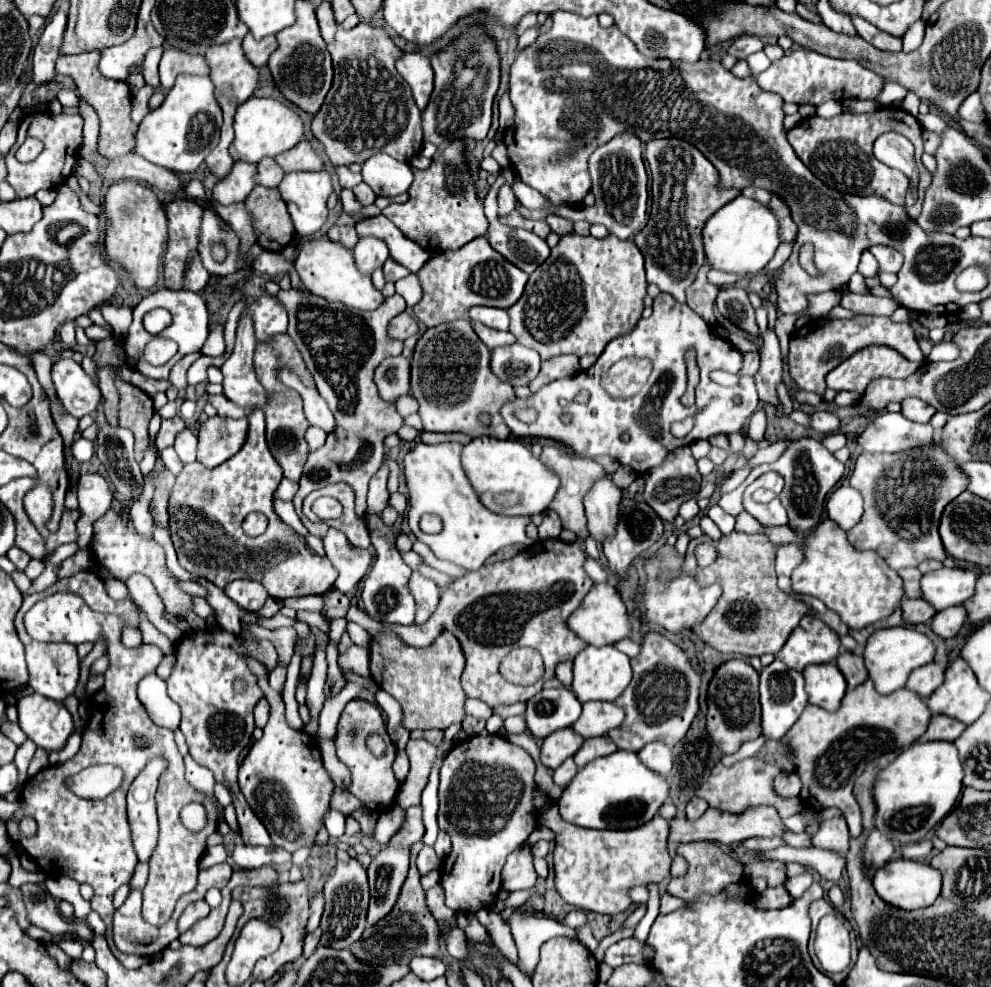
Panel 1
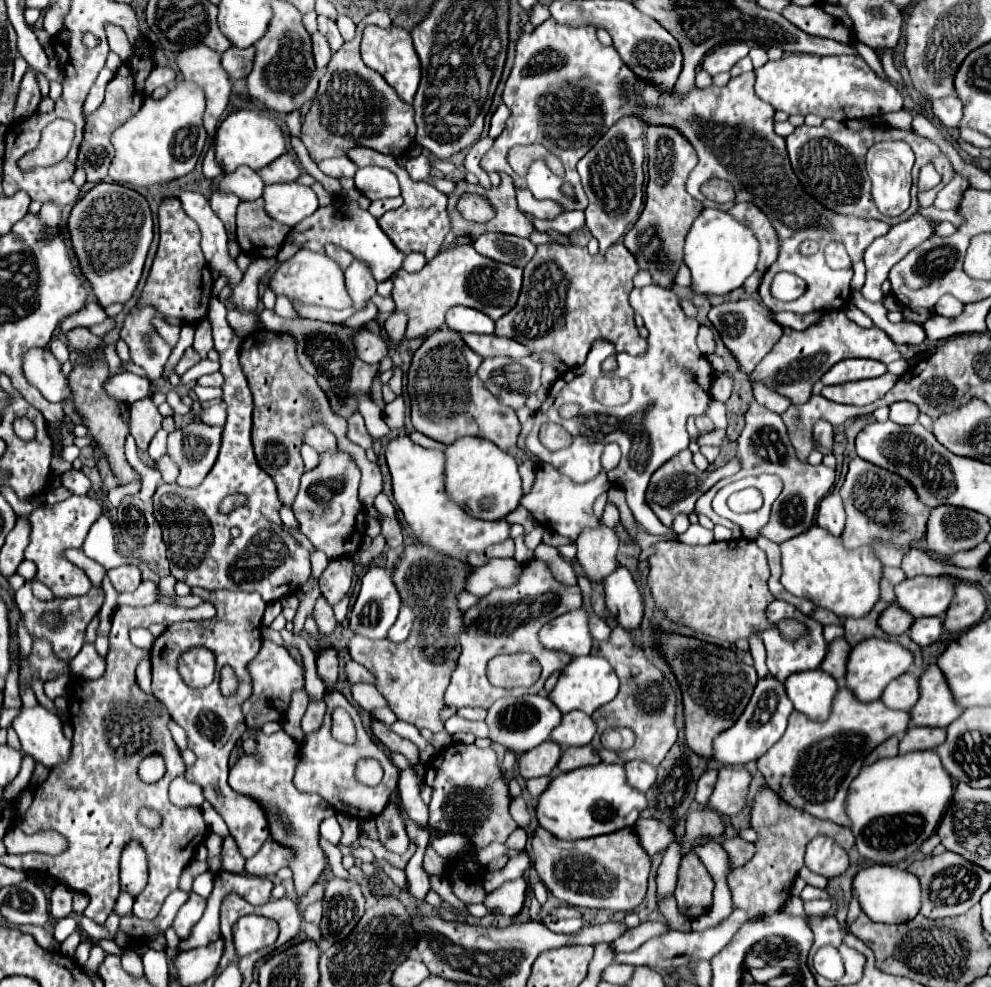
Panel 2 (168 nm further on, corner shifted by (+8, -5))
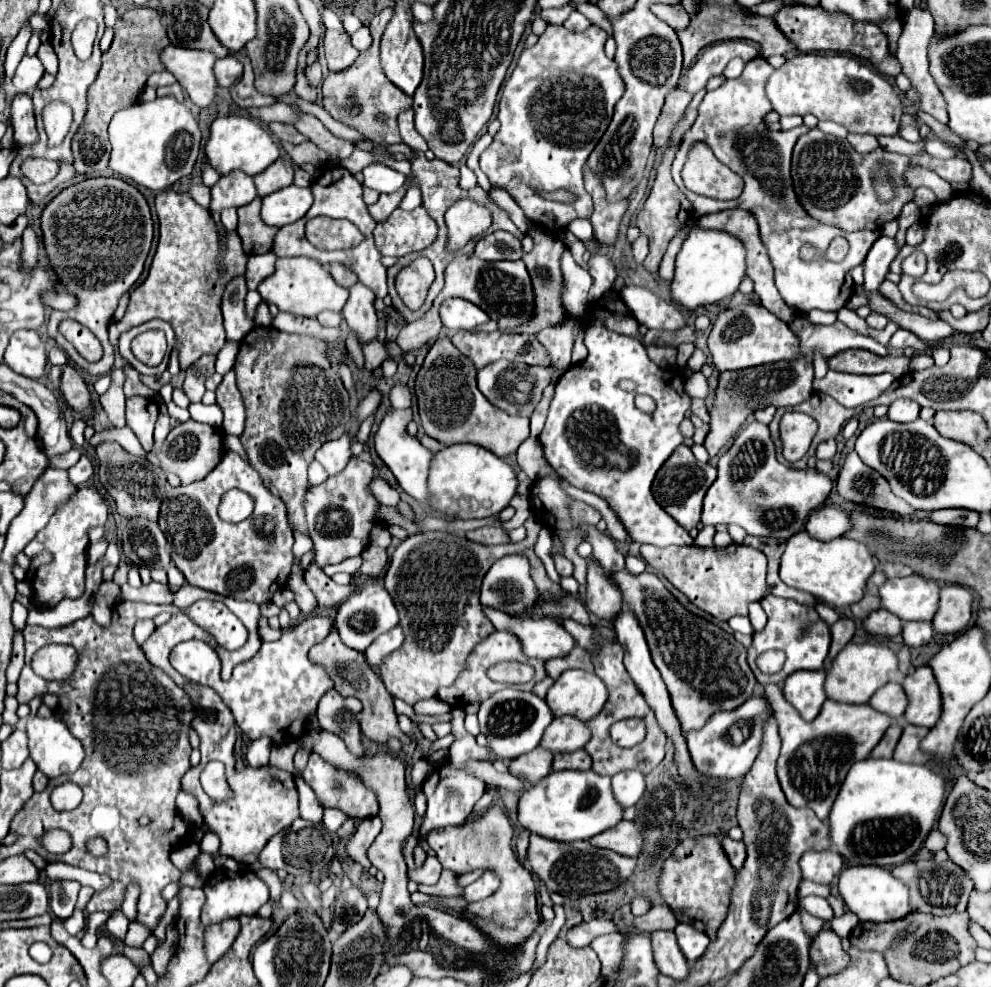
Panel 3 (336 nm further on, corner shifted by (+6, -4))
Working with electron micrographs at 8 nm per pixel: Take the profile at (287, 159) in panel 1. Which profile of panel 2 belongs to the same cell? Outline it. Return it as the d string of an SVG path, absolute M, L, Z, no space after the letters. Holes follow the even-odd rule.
M285 153L281 157L277 157L273 163L269 163L267 167L257 171L259 177L263 179L265 185L273 185L273 183L291 183L301 175L299 165L295 163L293 155Z

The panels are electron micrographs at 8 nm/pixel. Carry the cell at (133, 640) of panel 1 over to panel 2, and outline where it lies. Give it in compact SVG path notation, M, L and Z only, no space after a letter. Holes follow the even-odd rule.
M131 629L131 643L139 649L151 649L155 637L149 629Z

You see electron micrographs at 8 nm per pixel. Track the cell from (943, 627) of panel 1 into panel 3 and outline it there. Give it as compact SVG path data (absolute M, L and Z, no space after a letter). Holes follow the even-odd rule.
M903 622L903 642L907 646L923 646L933 638L931 622Z

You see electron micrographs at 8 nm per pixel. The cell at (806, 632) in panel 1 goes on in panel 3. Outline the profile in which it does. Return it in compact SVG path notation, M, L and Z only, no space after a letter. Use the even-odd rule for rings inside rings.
M765 596L761 600L761 606L769 618L767 626L763 632L759 634L753 634L753 644L749 648L749 666L751 670L755 672L757 680L765 686L769 682L775 682L775 684L783 684L783 680L797 672L797 670L821 670L823 668L823 660L827 658L827 652L829 652L829 642L831 642L831 634L829 634L829 626L819 618L819 614L815 612L815 608L809 608L809 606L803 606L795 600L787 600L787 598L779 598L779 596ZM765 650L783 650L787 660L783 664L783 668L777 672L777 674L763 674L755 660L759 654L763 654Z

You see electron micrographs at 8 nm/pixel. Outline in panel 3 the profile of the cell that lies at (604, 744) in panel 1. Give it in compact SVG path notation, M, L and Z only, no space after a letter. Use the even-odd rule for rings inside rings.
M585 750L561 752L553 758L553 770L589 770L591 764L593 760Z

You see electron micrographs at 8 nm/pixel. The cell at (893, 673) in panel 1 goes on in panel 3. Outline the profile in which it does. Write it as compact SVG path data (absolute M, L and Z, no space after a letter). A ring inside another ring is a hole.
M869 642L847 644L847 648L843 648L843 652L839 652L839 656L835 658L833 668L827 672L827 682L825 682L827 698L839 700L839 702L867 704L875 694L875 690L885 686L889 682L889 676L897 672L897 668L899 668L897 654L887 646L869 644Z

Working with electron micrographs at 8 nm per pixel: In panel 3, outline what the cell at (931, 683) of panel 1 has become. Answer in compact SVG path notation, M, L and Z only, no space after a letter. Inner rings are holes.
M889 682L875 692L875 696L869 700L869 704L879 712L889 714L891 718L899 718L899 716L903 716L905 708L907 708L907 694L903 692L901 684Z

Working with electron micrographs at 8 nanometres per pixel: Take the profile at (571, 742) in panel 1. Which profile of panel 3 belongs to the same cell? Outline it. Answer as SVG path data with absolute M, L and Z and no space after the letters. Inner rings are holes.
M535 748L533 752L527 752L509 764L509 772L517 778L525 778L531 784L543 780L553 766L553 754L547 748Z

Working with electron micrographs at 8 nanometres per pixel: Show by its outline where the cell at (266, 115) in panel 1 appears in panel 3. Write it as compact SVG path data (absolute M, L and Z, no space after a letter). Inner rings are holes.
M223 116L211 124L211 136L207 140L205 154L211 168L215 168L221 176L229 174L231 170L243 170L245 174L255 176L273 164L281 156L281 150L259 120L245 116Z

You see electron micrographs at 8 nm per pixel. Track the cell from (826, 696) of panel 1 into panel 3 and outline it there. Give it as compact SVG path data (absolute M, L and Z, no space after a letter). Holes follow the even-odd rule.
M823 670L819 672L795 672L787 676L783 684L785 698L799 710L805 720L813 720L827 698L825 694L825 678Z

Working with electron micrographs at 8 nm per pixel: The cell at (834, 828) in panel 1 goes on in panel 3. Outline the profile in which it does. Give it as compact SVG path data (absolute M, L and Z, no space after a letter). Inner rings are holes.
M809 850L801 856L803 878L819 884L831 884L831 880L843 870L843 856L835 850Z

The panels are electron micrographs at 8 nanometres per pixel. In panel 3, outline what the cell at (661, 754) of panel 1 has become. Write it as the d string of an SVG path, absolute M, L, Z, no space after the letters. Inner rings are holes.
M625 770L613 776L613 794L615 798L625 806L633 806L637 804L637 800L643 796L645 792L645 774L641 774L639 770Z

